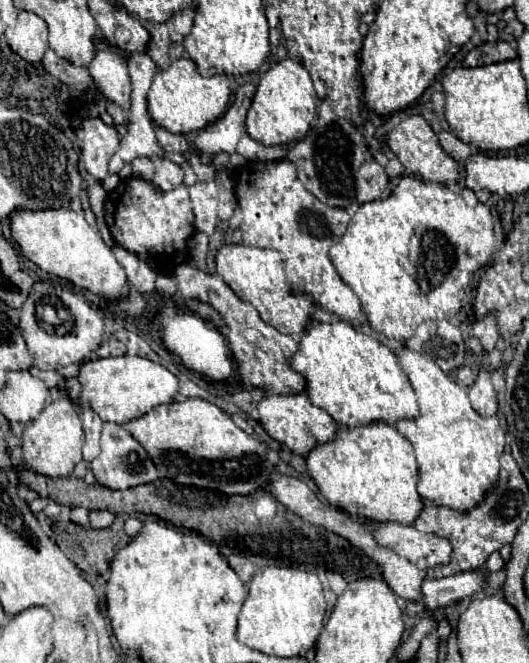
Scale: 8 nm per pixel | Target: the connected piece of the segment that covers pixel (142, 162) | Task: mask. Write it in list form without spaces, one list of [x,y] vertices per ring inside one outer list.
[[[135,159],[131,163],[131,169],[133,169],[133,175],[135,177],[141,177],[141,179],[151,179],[153,175],[153,163],[149,159]]]

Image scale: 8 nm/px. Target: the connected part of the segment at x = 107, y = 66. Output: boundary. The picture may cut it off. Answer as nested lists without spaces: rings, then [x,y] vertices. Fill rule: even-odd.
[[[99,51],[95,61],[89,65],[89,73],[97,83],[99,91],[115,105],[129,109],[129,73],[125,61],[113,51]]]

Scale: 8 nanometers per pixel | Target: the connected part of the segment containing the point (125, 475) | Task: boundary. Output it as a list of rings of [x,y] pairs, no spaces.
[[[103,423],[101,455],[95,461],[91,461],[91,469],[97,483],[107,489],[129,489],[135,485],[151,483],[159,477],[159,471],[155,469],[147,451],[139,445],[139,441],[131,433],[123,431],[123,427],[117,423]]]

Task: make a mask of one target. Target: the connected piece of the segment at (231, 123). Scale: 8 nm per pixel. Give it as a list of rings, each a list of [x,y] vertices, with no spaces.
[[[241,85],[235,93],[233,105],[225,111],[225,115],[219,117],[211,127],[199,131],[195,139],[195,147],[199,153],[203,153],[205,157],[219,153],[235,153],[239,139],[245,135],[245,113],[251,105],[253,91],[255,85]]]

